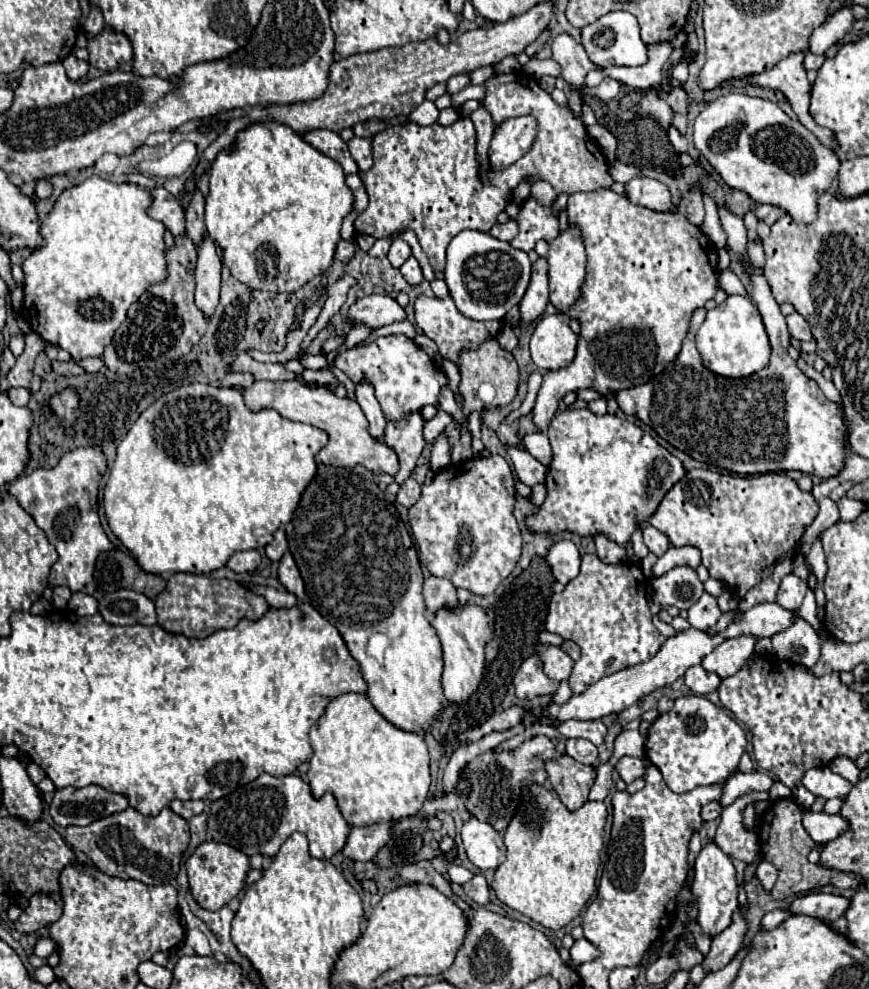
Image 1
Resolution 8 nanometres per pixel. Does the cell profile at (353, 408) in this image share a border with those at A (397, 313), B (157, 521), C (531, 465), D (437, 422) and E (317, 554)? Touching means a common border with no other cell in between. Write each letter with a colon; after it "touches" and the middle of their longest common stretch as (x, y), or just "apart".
A: apart
B: touches (289, 419)
C: apart
D: apart
E: touches (335, 466)

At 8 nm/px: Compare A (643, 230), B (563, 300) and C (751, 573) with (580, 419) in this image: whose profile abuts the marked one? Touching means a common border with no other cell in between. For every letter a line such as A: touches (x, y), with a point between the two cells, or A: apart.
A: touches (551, 420)
B: apart
C: touches (664, 495)

